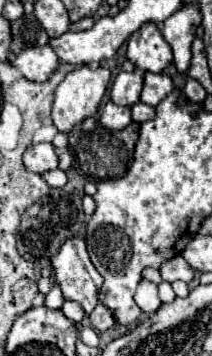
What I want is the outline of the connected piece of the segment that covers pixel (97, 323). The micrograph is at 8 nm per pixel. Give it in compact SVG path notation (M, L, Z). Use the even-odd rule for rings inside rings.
M101 303L93 309L93 313L89 315L89 321L91 321L91 327L93 327L95 331L99 331L99 333L103 333L103 331L107 331L109 327L115 325L115 321L113 321L113 311L111 311L109 307L101 305Z

